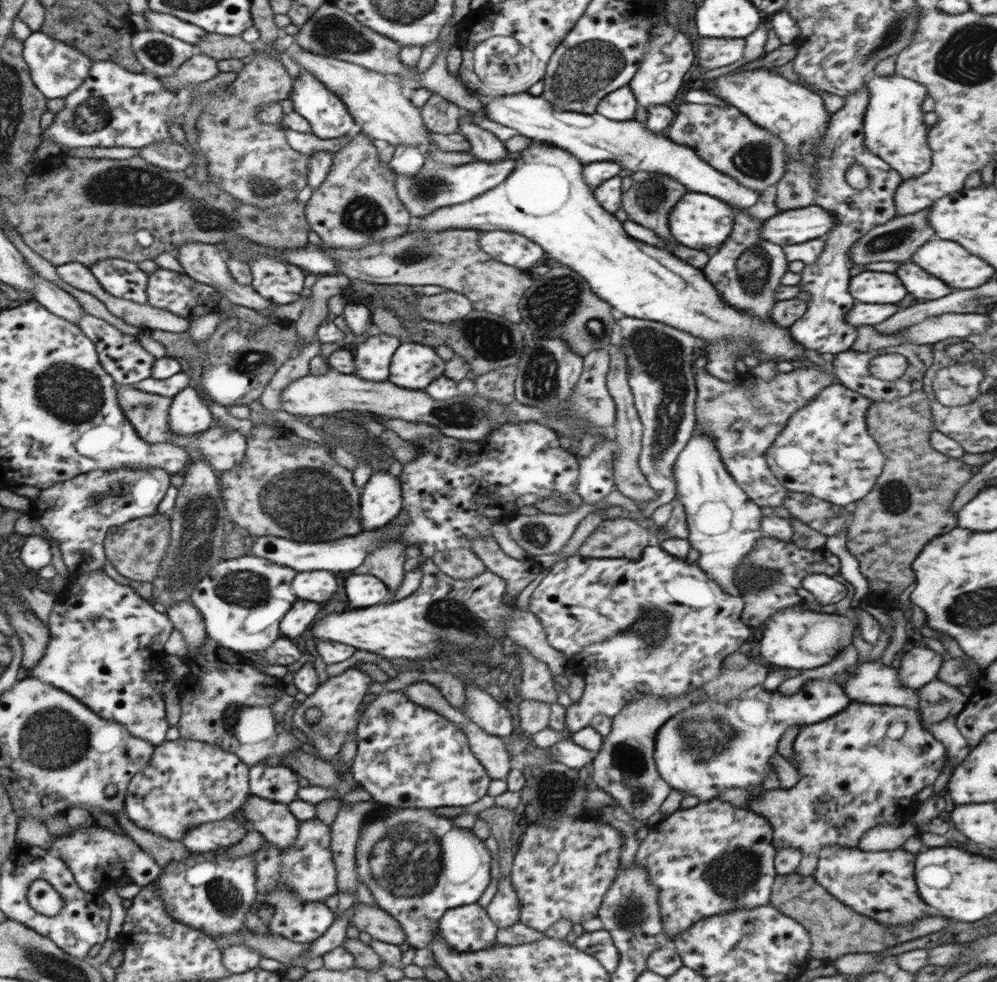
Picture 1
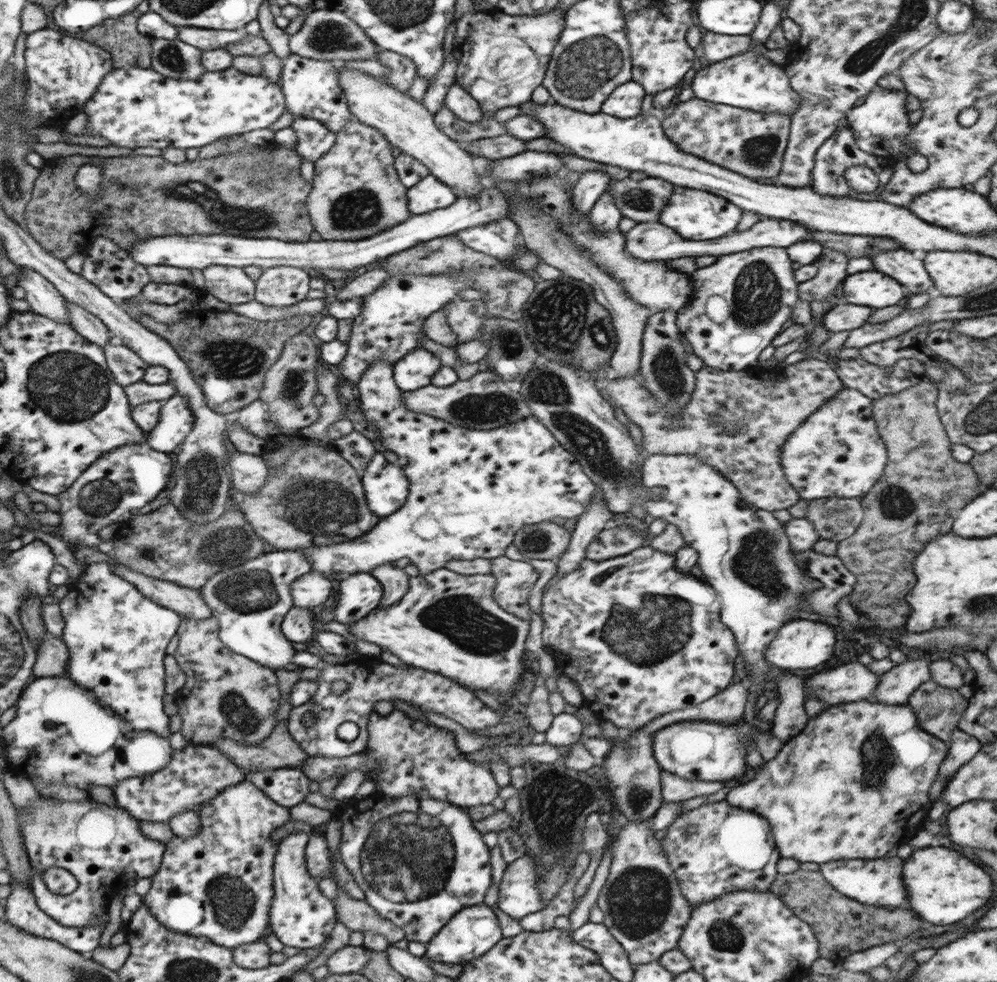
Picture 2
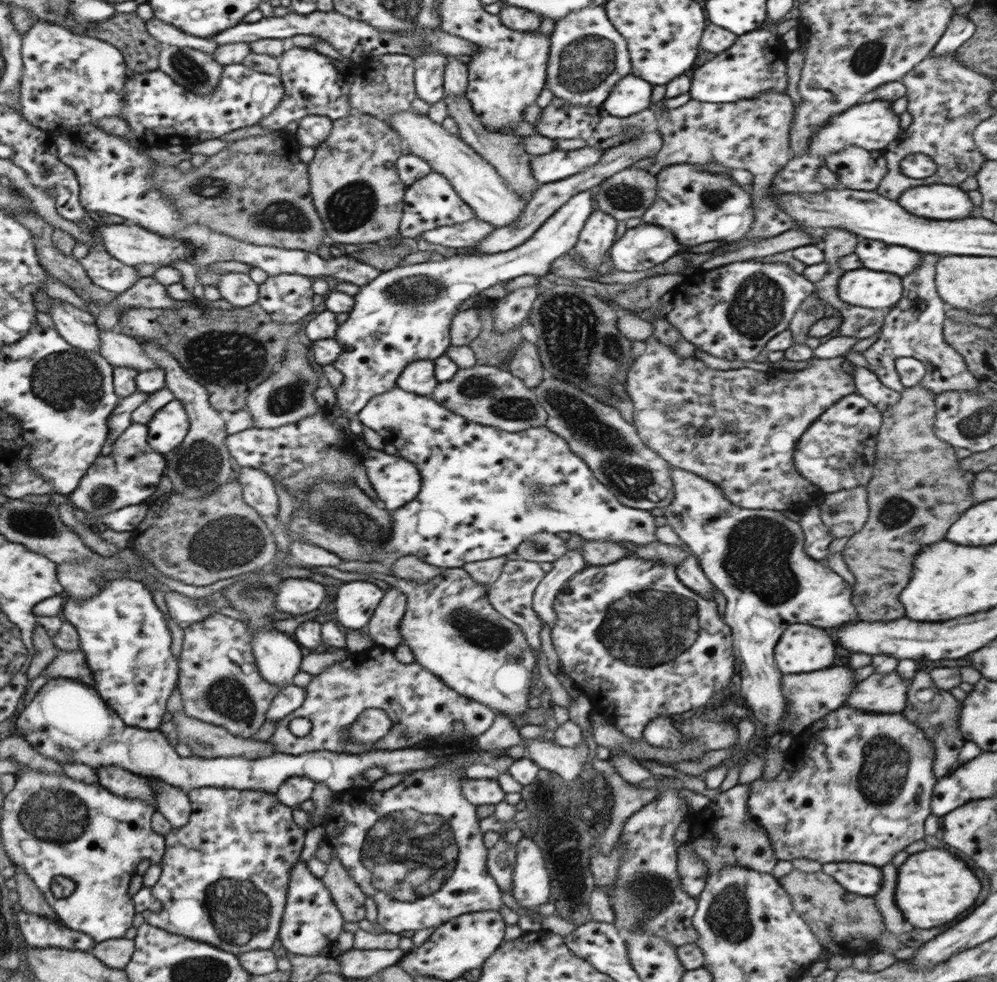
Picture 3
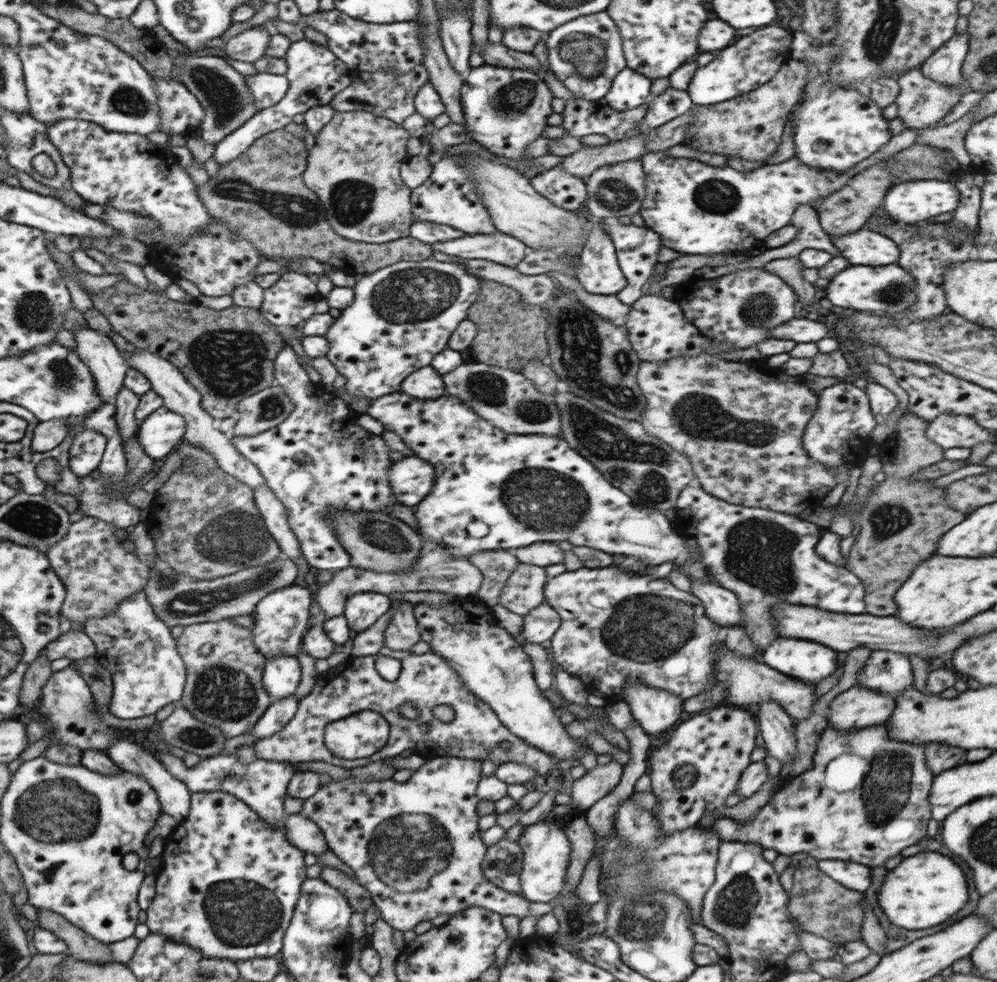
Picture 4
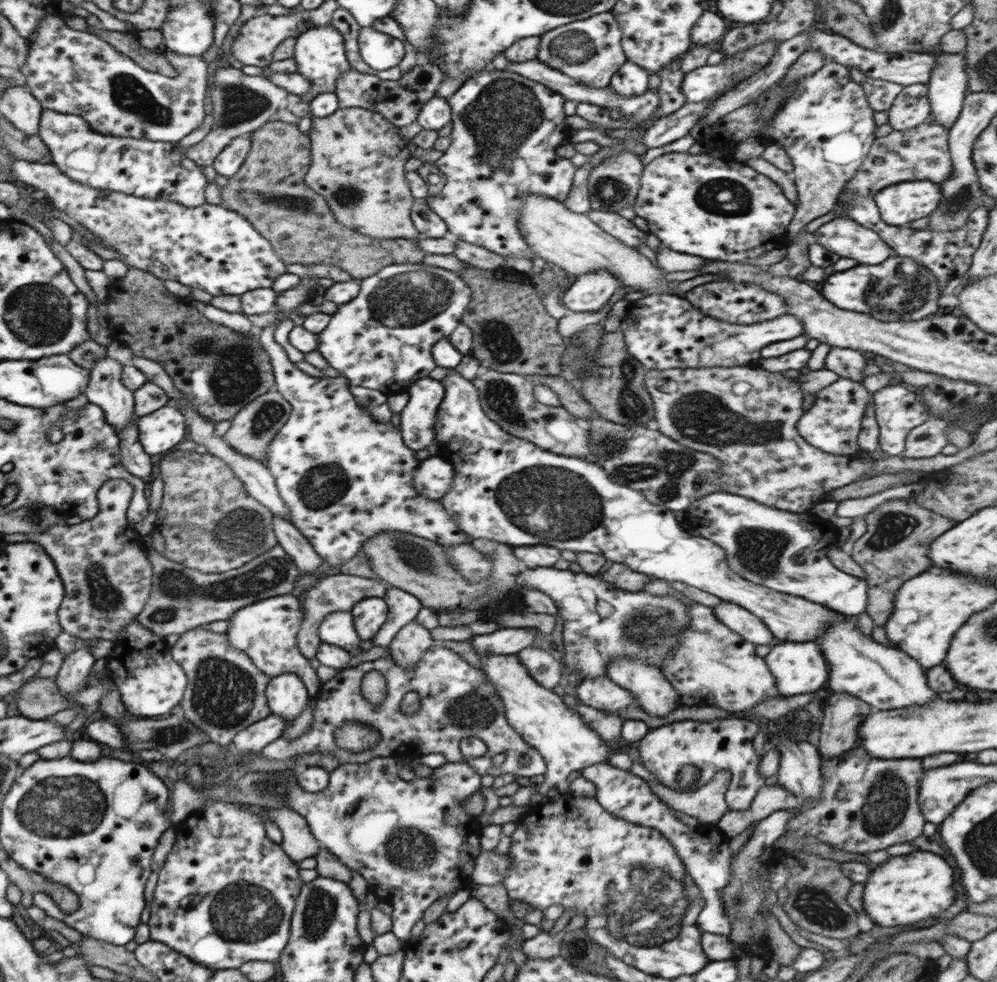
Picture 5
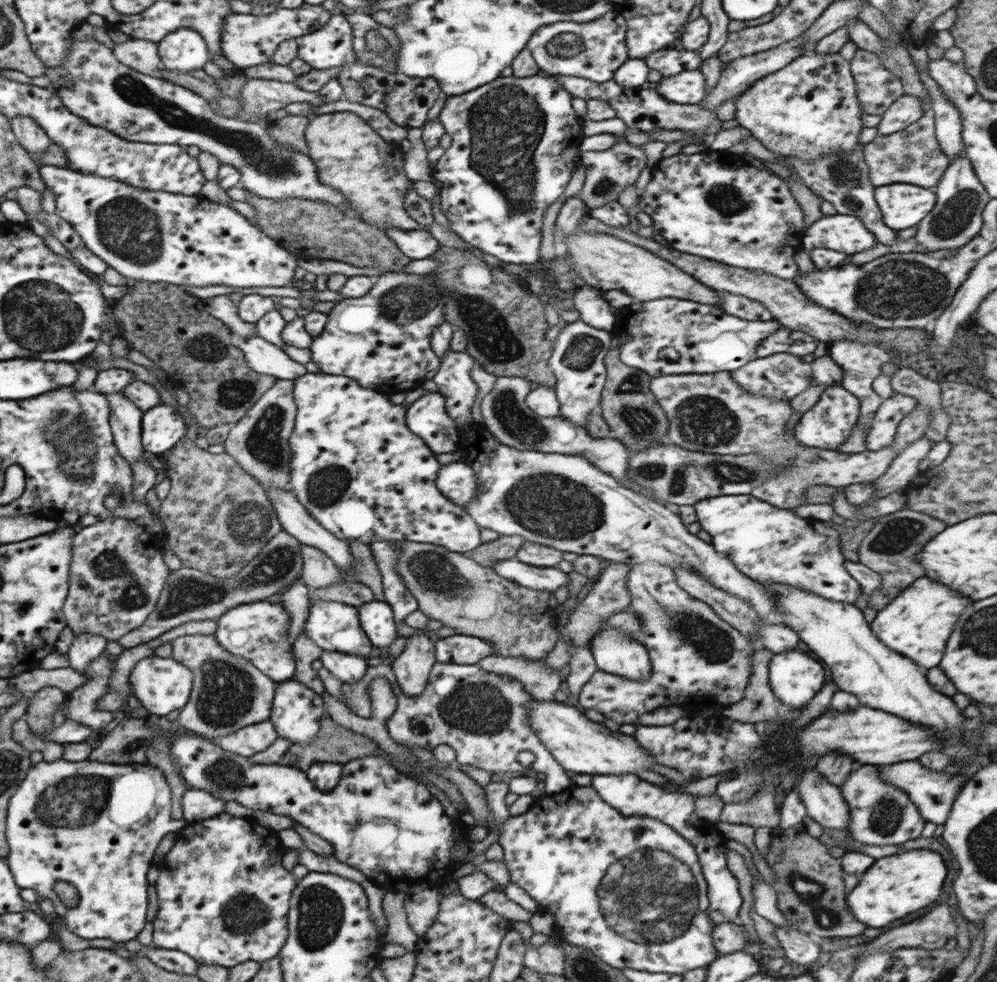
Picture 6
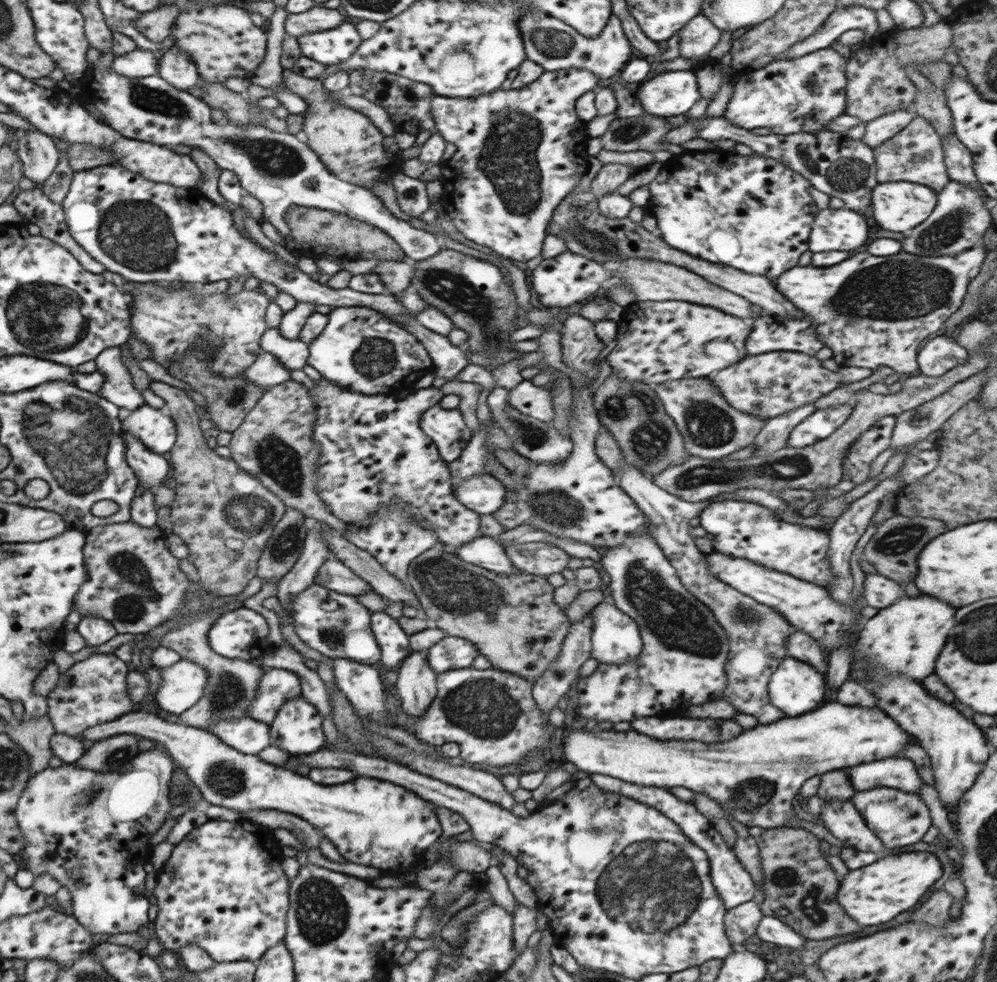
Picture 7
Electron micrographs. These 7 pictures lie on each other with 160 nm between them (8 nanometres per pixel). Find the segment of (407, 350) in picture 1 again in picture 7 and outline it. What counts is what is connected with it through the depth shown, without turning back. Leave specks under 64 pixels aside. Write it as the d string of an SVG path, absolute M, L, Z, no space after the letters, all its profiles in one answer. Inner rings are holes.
M439 404L424 412L419 427L434 441L439 455L447 463L460 456L473 436L460 411L444 410Z

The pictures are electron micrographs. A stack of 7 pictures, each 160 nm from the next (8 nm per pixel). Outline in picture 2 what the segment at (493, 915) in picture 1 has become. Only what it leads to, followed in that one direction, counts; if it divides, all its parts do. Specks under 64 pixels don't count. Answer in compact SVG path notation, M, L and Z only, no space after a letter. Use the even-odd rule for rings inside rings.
M527 854L506 866L497 902L502 912L520 920L546 907L538 889L535 869L536 863Z

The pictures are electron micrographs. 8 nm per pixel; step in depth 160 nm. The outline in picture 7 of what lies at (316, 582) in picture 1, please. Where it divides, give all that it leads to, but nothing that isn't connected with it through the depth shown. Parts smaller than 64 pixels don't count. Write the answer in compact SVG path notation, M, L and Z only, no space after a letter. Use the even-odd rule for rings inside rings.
M240 606L226 612L226 614L222 614L212 625L208 633L208 644L214 652L226 658L239 658L259 664L268 655L268 648L266 650L260 649L260 640L268 638L268 631L268 622L262 614L258 614L258 612L254 612L254 610L245 606Z

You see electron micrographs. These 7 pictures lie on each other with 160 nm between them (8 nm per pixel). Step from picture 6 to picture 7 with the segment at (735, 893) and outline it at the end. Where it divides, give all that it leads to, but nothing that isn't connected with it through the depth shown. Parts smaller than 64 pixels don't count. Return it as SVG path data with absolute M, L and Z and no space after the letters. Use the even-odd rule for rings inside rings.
M597 773L590 777L591 781L598 786L598 788L606 792L623 794L632 800L637 800L638 802L655 808L680 827L682 833L686 835L694 845L702 848L702 851L706 853L709 859L712 883L714 887L716 887L716 893L720 895L720 899L722 899L726 910L736 908L739 904L746 903L755 898L756 886L754 885L754 881L752 881L752 875L742 867L742 863L740 863L740 860L736 857L735 850L730 849L730 847L726 845L726 841L722 839L722 836L715 829L715 826L712 825L691 802L680 800L677 796L674 796L669 789L658 787L644 788L644 786L639 784L627 783L625 780Z

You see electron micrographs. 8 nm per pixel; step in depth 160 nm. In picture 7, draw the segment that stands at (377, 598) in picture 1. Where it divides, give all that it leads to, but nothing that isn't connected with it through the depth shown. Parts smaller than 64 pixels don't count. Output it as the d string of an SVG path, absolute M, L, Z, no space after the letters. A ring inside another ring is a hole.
M385 612L372 613L371 629L381 650L379 666L383 669L397 669L402 659L411 652L409 636L397 620Z

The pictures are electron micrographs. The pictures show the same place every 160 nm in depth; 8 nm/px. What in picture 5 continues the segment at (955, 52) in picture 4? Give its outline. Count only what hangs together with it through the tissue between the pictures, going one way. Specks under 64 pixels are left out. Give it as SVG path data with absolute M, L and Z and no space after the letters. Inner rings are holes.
M941 51L934 55L936 64L926 81L933 110L929 121L949 129L956 122L969 93L965 53Z

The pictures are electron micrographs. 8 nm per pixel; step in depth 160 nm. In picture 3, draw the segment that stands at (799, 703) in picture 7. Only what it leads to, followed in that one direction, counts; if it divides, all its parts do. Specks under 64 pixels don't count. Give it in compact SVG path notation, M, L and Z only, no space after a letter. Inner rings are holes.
M796 623L780 635L774 649L776 666L783 674L814 672L832 666L835 643L828 631Z

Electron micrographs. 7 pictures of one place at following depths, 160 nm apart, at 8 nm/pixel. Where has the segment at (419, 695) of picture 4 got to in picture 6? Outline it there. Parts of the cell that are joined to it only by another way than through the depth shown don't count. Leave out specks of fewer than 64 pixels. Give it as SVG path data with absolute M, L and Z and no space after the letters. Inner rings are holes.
M385 660L377 666L368 666L359 681L343 681L343 702L356 716L372 716L368 691L369 684L377 676L387 678L397 696L397 707L387 720L387 731L390 738L399 745L432 750L440 744L447 744L455 750L455 761L459 766L466 764L490 773L504 775L506 772L518 772L520 775L529 775L542 772L546 778L544 784L548 794L564 791L571 785L571 778L566 775L564 768L554 760L552 753L528 724L527 712L534 698L519 680L507 674L486 672L477 664L436 661L424 692L412 698L404 694L390 662ZM522 750L530 750L536 757L536 761L529 767L516 761L516 755Z

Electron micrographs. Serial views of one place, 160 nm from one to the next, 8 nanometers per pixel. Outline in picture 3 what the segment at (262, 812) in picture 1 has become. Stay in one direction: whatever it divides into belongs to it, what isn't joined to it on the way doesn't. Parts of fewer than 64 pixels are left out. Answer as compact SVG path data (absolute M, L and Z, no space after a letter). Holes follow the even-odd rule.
M298 860L298 864L294 864L290 871L288 896L278 931L278 938L286 952L309 957L324 956L323 949L335 945L345 922L322 880L315 878L308 870L307 864Z

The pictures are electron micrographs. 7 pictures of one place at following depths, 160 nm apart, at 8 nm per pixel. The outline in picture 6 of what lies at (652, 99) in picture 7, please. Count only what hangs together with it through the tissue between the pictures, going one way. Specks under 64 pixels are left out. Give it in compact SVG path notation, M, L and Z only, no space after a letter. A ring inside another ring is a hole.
M700 68L683 70L674 76L664 76L654 85L658 94L667 101L685 105L698 105L704 98L704 88L706 88L706 79Z

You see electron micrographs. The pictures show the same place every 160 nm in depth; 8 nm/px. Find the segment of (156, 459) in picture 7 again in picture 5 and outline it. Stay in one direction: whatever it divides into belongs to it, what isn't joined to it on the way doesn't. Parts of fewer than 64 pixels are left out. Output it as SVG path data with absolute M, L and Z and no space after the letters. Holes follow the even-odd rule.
M109 357L96 360L83 392L88 402L102 408L106 421L115 426L118 434L138 419L134 413L134 394L120 382L122 368L120 362Z

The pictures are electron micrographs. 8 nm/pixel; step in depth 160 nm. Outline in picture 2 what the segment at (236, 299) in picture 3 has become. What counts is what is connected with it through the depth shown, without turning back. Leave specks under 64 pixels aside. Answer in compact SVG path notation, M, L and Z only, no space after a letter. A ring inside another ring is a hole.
M210 265L203 268L206 292L228 304L244 304L253 301L255 280L243 268Z

